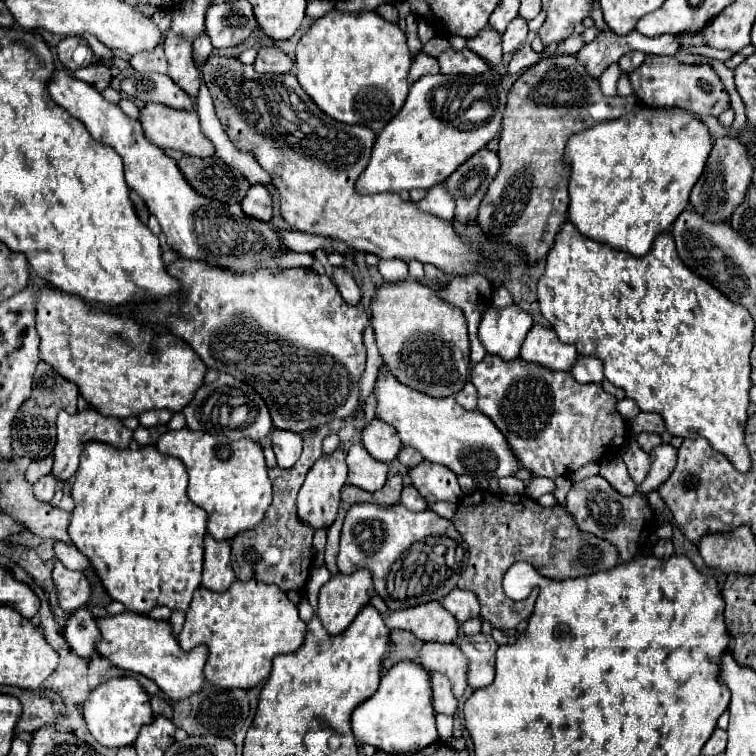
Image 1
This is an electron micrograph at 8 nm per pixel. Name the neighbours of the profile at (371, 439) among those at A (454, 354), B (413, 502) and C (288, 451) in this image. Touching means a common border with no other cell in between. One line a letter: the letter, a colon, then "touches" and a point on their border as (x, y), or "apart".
A: apart
B: apart
C: apart

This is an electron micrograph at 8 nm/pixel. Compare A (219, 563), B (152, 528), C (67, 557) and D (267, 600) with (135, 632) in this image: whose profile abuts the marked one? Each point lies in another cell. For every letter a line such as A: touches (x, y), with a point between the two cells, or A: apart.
A: apart
B: touches (137, 612)
C: apart
D: touches (194, 647)

